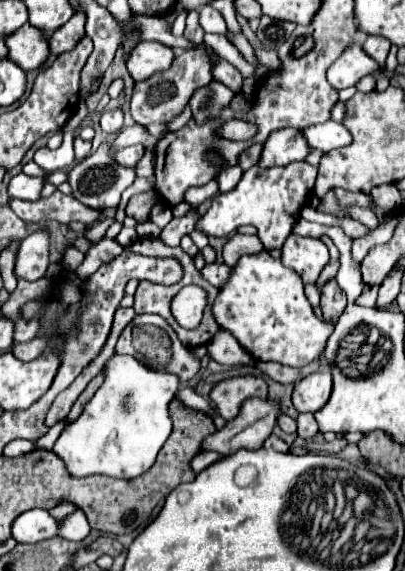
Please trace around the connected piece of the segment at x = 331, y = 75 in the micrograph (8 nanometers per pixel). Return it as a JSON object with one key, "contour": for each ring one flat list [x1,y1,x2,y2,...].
{"contour":[[350,45,340,59,328,69,328,81,336,89,354,87,362,77,374,75,380,69,380,65,364,53,362,47]]}

